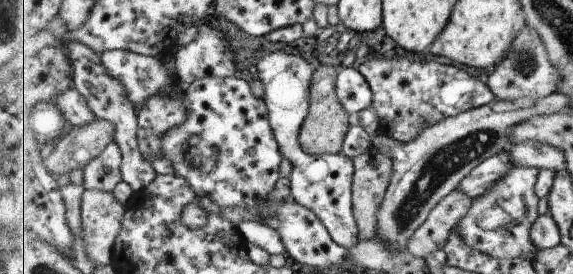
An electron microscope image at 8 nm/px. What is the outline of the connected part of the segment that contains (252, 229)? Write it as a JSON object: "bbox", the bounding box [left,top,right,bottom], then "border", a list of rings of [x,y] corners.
{"bbox":[237,220,286,257],"border":[[[243,220],[237,226],[237,230],[244,236],[247,244],[255,244],[271,255],[282,254],[286,257],[285,244],[281,242],[281,236],[277,230],[253,220]]]}

